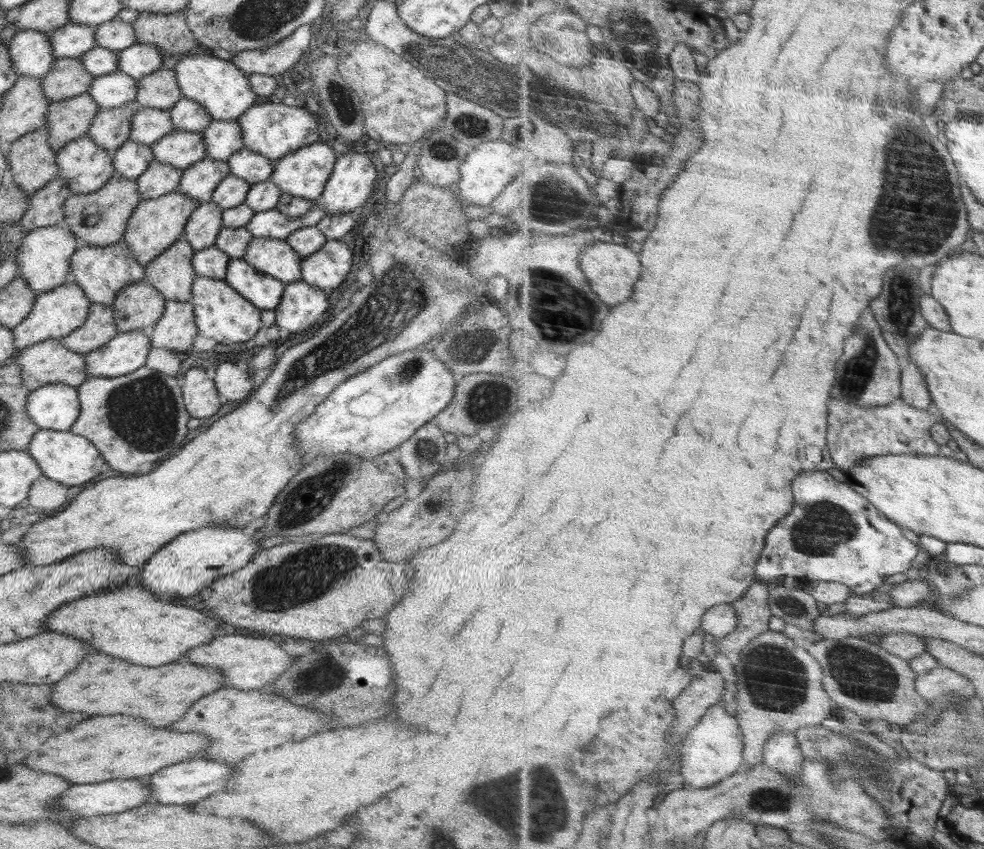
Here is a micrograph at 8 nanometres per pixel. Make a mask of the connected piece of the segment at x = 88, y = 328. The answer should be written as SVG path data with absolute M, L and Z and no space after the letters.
M94 302L84 324L68 336L63 336L59 342L68 350L85 355L104 346L117 333L111 306Z

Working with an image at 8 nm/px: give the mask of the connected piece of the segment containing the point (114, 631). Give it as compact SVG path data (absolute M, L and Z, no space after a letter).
M140 575L130 576L124 586L62 604L46 618L45 630L84 639L92 650L132 664L162 666L184 657L190 648L208 644L218 630L218 620L190 606L162 602L139 585Z

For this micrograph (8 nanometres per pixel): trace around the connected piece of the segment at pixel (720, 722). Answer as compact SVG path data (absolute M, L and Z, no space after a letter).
M714 705L708 709L698 726L692 729L684 744L680 772L687 786L708 788L742 770L745 764L745 733L740 727L737 714L730 714L726 707Z

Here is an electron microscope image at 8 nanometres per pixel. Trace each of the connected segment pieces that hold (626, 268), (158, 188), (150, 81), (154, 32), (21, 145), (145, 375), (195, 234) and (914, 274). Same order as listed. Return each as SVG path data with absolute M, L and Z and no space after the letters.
M597 240L584 252L586 256L582 256L582 264L586 264L586 274L590 276L590 280L594 280L594 290L598 290L602 300L606 300L612 306L632 300L632 296L636 294L636 282L645 272L644 266L640 268L640 254L620 243Z
M153 160L146 171L135 180L141 200L158 198L176 191L182 173L182 170L178 170L170 164L162 164L162 162Z
M160 68L137 80L136 102L142 107L170 111L183 97L174 70Z
M182 13L172 15L139 14L131 22L135 40L139 44L152 44L162 56L171 54L194 55L203 51L211 54L212 50L202 47L195 40Z
M46 128L24 134L7 145L5 155L15 184L26 195L32 195L39 188L59 174L56 153L48 146Z
M144 365L130 374L116 378L88 376L77 387L77 391L80 414L69 431L90 440L111 469L124 472L124 474L134 474L134 472L138 474L143 464L162 462L180 452L188 434L186 424L191 416L184 406L181 387L174 376L164 376L161 372Z
M211 200L199 203L192 211L184 227L182 238L190 243L192 250L215 246L216 237L223 227L223 208Z
M902 263L898 268L892 268L892 272L886 274L884 292L872 304L876 319L880 321L884 329L890 348L893 348L904 362L910 361L910 346L918 342L920 336L931 326L930 321L922 313L922 298L927 294L922 288L920 274L922 274L920 268L912 264Z

